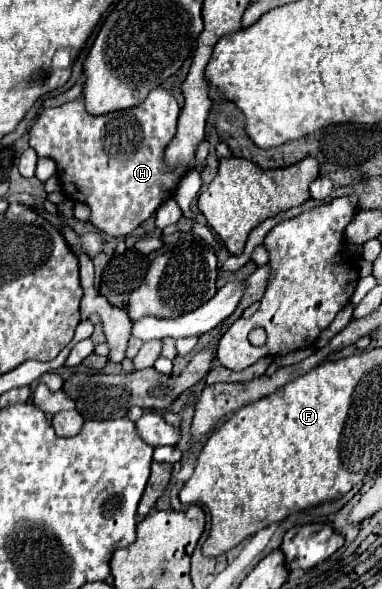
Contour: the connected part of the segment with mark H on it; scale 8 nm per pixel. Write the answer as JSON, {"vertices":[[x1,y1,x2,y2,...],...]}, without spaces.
{"vertices":[[161,85,151,89,147,99,131,109,105,113,105,115,89,115,85,109,83,97,69,101,61,107,45,109,41,117,29,131,29,145,37,151,39,157,51,157,57,163,57,177,61,181,63,193,73,201,87,203,91,207,91,223,105,235,117,237,127,235,137,229,151,213,175,195,177,183,181,179,183,169,177,167,169,171,163,163,163,151,167,143,173,139,179,117,179,103,171,93,167,93]]}

